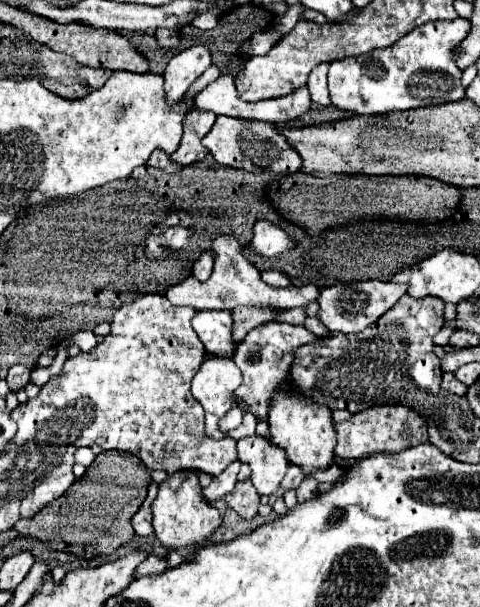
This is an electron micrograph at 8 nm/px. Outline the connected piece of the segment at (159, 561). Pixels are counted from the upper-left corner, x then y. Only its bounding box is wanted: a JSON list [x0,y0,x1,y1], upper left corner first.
[137,555,167,577]

